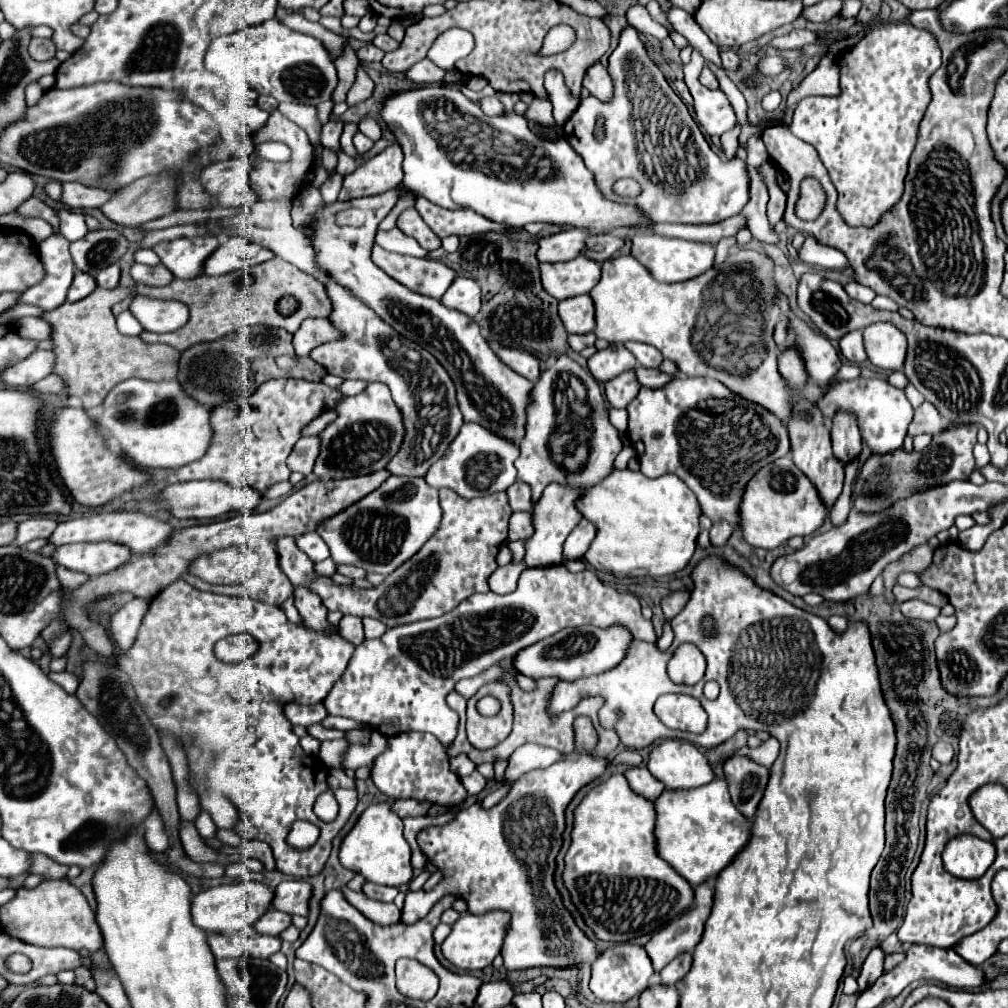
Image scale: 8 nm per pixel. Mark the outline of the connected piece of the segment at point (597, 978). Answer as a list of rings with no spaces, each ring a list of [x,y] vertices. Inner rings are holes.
[[[619,943],[615,947],[601,951],[599,957],[593,961],[589,989],[595,993],[597,999],[605,1003],[625,1003],[631,997],[645,991],[651,979],[653,979],[653,967],[651,967],[651,959],[645,947],[635,945],[635,943]]]

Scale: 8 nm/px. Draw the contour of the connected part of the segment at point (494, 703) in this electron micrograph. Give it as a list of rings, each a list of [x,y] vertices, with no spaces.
[[[486,696],[477,703],[477,709],[482,715],[493,716],[498,713],[500,703],[494,697]]]

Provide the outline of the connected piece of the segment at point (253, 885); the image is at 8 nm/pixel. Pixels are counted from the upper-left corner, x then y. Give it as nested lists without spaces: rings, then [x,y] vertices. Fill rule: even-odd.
[[[243,881],[233,885],[219,885],[207,891],[201,891],[191,901],[191,917],[197,927],[201,927],[207,933],[235,933],[245,927],[251,927],[259,915],[263,915],[269,909],[269,903],[273,899],[273,889],[257,883],[257,881]]]

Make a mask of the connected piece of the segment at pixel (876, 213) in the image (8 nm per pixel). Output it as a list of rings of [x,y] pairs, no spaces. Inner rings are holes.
[[[889,23],[868,32],[861,43],[843,53],[839,67],[843,93],[839,97],[805,97],[797,103],[791,123],[787,125],[795,137],[811,143],[817,149],[839,193],[837,211],[843,221],[847,225],[873,227],[903,197],[903,181],[907,175],[909,157],[915,149],[919,123],[931,101],[929,77],[941,67],[941,51],[935,35],[929,31],[910,24]]]

